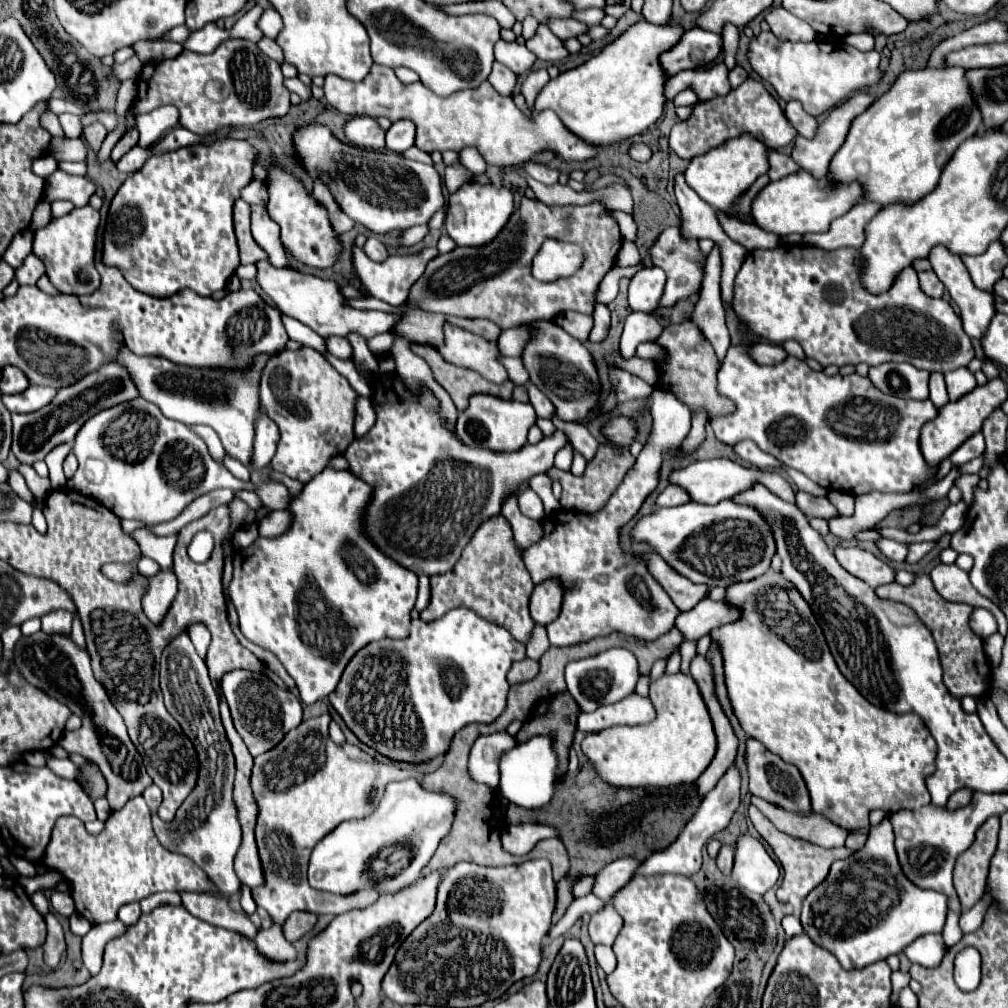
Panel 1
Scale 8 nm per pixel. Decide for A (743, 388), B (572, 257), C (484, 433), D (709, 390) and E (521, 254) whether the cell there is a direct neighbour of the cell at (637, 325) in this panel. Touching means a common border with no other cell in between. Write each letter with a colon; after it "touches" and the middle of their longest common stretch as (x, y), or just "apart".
A: apart
B: apart
C: apart
D: touches (659, 335)
E: apart

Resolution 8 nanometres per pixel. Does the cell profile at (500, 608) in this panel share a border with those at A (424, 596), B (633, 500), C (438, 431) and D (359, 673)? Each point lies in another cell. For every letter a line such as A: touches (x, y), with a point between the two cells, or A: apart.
A: touches (430, 596)
B: touches (527, 569)
C: touches (465, 547)
D: touches (480, 617)

